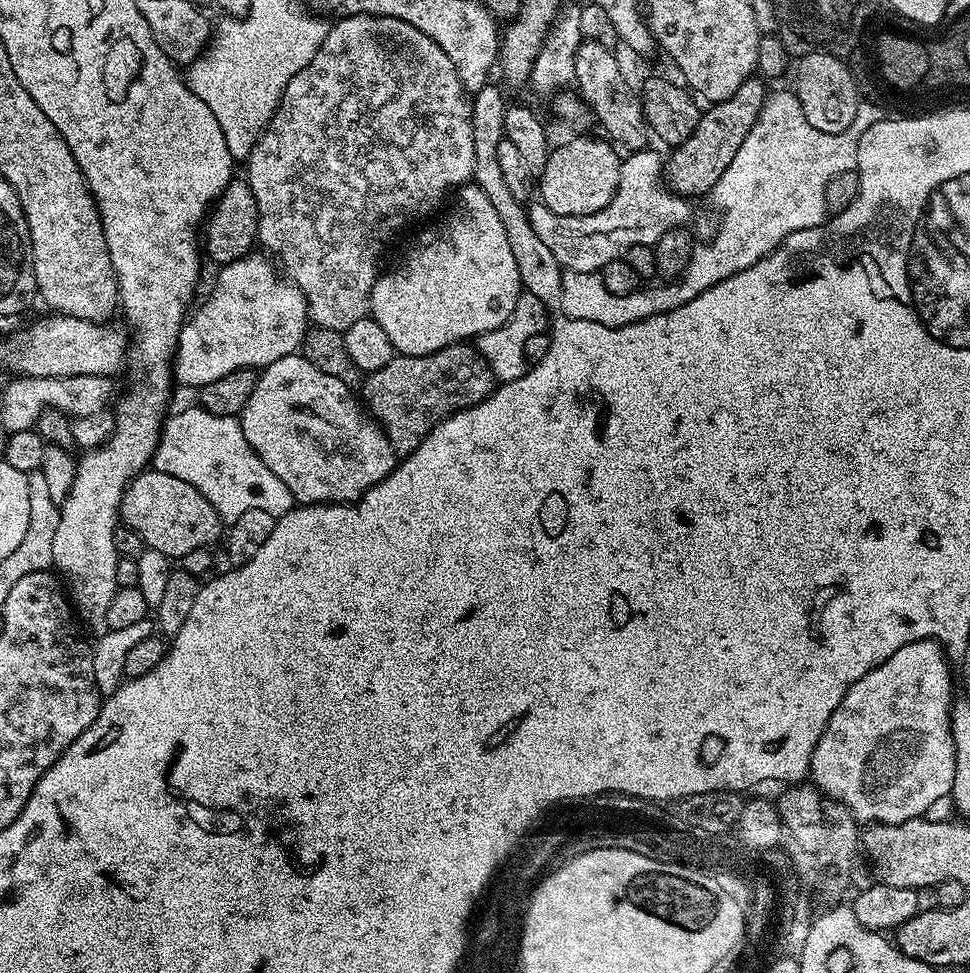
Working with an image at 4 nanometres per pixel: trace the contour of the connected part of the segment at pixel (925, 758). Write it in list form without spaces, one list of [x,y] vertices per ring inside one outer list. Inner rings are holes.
[[[915,640],[890,654],[882,666],[867,672],[850,690],[846,690],[846,698],[838,702],[838,710],[830,714],[830,722],[826,730],[822,730],[822,738],[818,738],[818,746],[814,746],[812,755],[812,767],[810,769],[811,783],[820,789],[821,793],[827,799],[836,800],[842,806],[850,810],[850,814],[861,825],[870,824],[901,824],[907,820],[919,820],[927,817],[928,812],[940,799],[947,797],[952,791],[954,782],[954,742],[952,741],[952,702],[954,693],[952,693],[952,672],[950,661],[943,648],[935,640]]]

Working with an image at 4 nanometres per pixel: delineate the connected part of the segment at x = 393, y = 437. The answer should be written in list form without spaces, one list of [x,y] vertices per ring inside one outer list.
[[[461,342],[421,356],[396,354],[390,362],[386,363],[386,366],[367,373],[363,377],[362,400],[372,419],[386,434],[397,457],[403,458],[409,456],[426,439],[430,430],[434,430],[434,426],[438,426],[446,417],[456,412],[472,408],[475,404],[481,404],[492,393],[492,389],[497,387],[497,384],[498,381],[492,375],[492,367],[488,365],[486,358],[482,358],[482,354],[471,343]]]

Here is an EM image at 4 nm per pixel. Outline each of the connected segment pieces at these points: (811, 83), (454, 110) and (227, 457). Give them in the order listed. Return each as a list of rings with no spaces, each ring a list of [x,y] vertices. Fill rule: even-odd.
[[[806,54],[795,61],[796,88],[794,94],[798,102],[802,102],[802,110],[810,122],[820,132],[838,134],[854,122],[854,114],[858,103],[856,96],[856,80],[850,69],[844,65],[845,61],[839,56],[830,54]]]
[[[346,16],[337,19],[335,23],[329,27],[318,54],[314,54],[314,58],[310,58],[307,66],[298,70],[294,78],[290,78],[271,122],[260,133],[260,141],[255,144],[247,158],[246,181],[253,191],[254,202],[257,203],[260,215],[257,230],[259,247],[269,248],[264,250],[275,257],[279,267],[286,273],[287,279],[300,287],[308,303],[311,323],[317,328],[329,328],[344,333],[358,319],[369,315],[372,287],[376,285],[376,277],[382,271],[380,259],[384,256],[384,247],[411,220],[430,215],[448,195],[449,199],[454,190],[473,179],[475,154],[473,101],[460,80],[454,62],[446,56],[446,50],[442,50],[442,46],[434,42],[434,38],[422,34],[422,30],[418,30],[418,26],[410,26],[410,22],[402,22],[389,16]]]
[[[199,406],[188,408],[182,414],[173,413],[165,421],[152,464],[155,471],[190,482],[224,522],[236,520],[247,510],[266,510],[266,514],[279,518],[294,507],[290,490],[286,490],[282,478],[246,442],[246,434],[242,434],[235,416],[215,416]]]

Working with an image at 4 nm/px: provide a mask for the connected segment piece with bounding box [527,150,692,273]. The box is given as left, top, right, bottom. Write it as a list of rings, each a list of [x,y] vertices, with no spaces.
[[[651,150],[633,151],[623,157],[620,181],[614,198],[605,208],[585,216],[554,214],[542,202],[527,205],[529,222],[543,244],[564,270],[599,273],[608,262],[621,259],[632,246],[655,245],[671,228],[687,225],[692,208],[687,199],[676,195],[666,183],[666,164]]]

